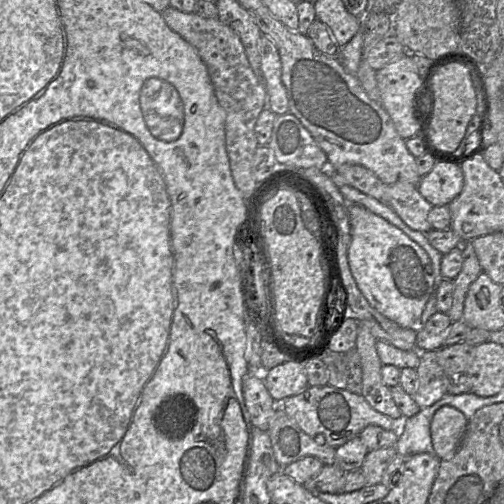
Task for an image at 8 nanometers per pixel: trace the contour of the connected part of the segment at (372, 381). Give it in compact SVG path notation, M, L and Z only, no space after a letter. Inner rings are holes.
M358 321L358 333L355 349L361 358L362 391L361 395L376 411L385 414L396 421L403 420L400 409L395 404L390 388L384 384L381 377L382 362L376 349L377 339L366 324Z

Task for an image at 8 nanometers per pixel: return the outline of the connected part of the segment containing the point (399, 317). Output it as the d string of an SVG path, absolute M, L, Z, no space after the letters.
M348 204L351 241L348 262L358 288L370 305L402 327L418 327L424 307L436 291L427 252L401 229L360 204Z

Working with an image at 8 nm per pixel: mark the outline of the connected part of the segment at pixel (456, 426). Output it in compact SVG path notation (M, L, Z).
M445 405L434 414L430 433L436 456L440 460L451 458L461 445L469 420L457 408Z

